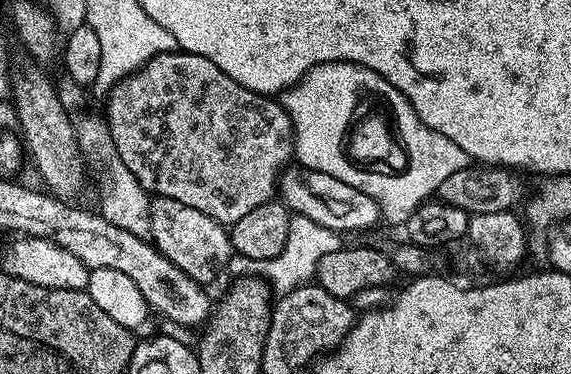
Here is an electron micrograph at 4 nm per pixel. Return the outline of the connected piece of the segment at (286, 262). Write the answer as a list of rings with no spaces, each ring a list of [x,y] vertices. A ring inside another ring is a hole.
[[[292,214],[288,238],[281,254],[269,260],[255,260],[234,254],[228,262],[228,274],[233,274],[234,278],[245,276],[260,276],[267,281],[269,287],[279,295],[288,293],[301,285],[308,284],[315,275],[317,263],[329,255],[332,251],[342,248],[343,241],[340,234],[333,232],[329,228],[321,227],[320,224],[299,214]]]

